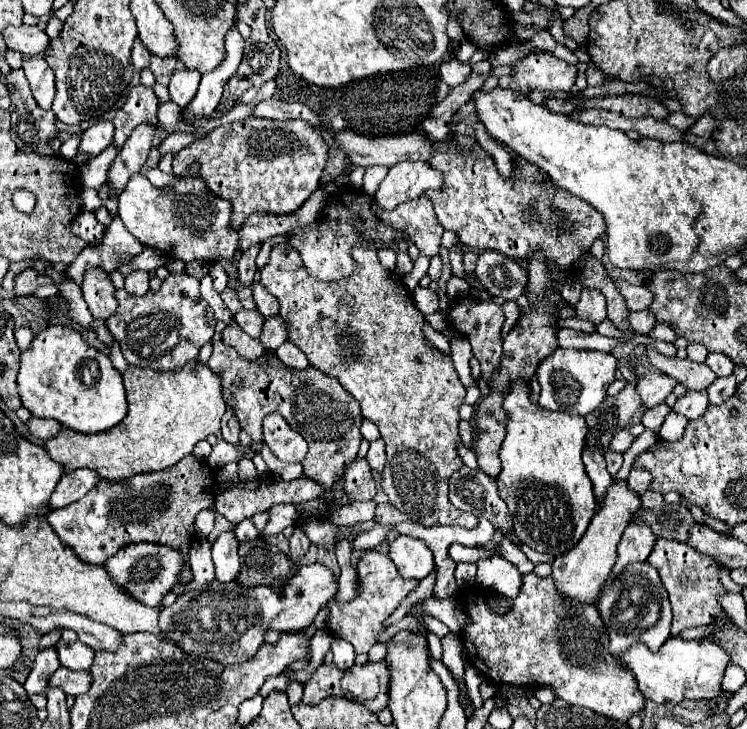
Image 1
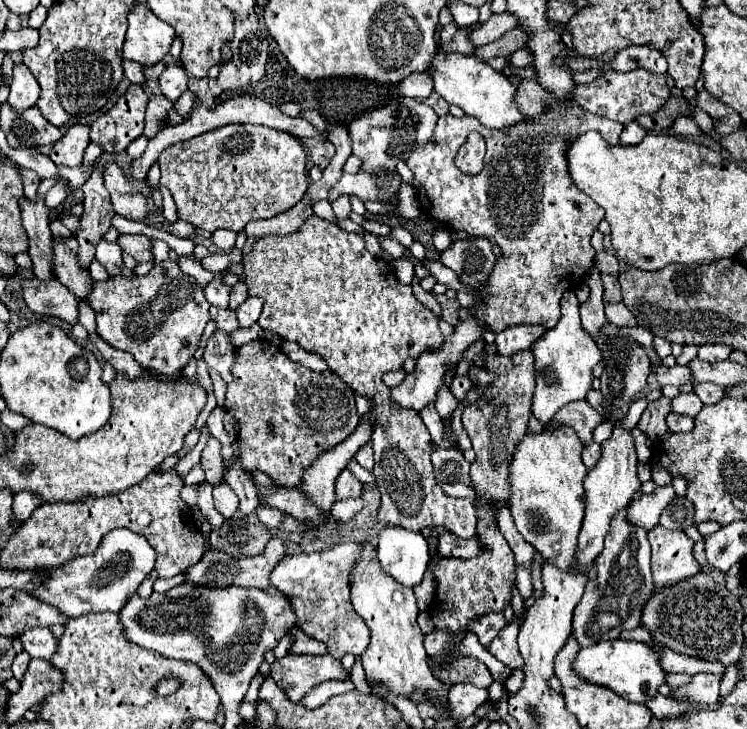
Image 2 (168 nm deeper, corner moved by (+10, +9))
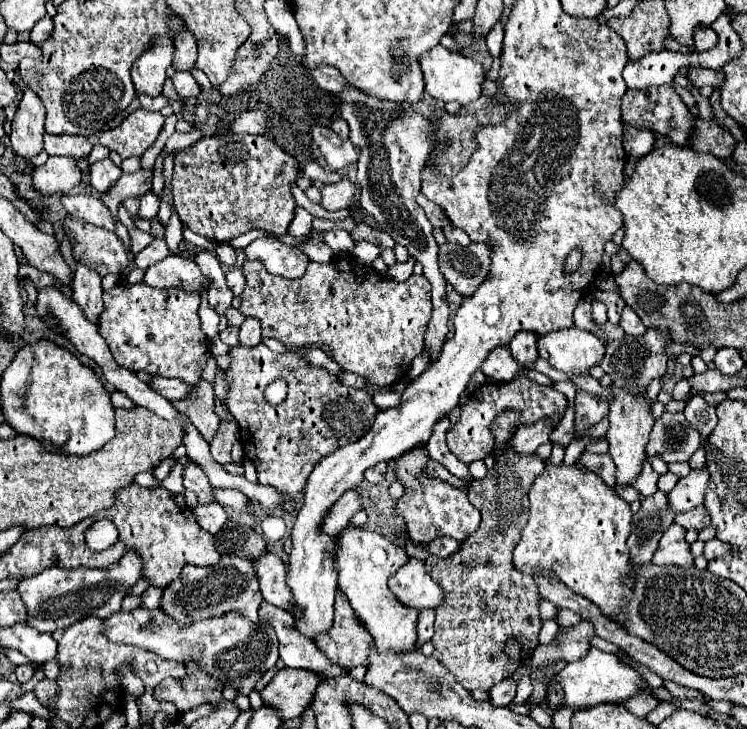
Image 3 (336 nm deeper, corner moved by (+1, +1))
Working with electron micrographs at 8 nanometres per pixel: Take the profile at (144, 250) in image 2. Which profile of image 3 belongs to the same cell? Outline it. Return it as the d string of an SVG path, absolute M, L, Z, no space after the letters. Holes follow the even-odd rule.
M171 254L167 256L165 260L157 262L155 266L149 266L145 270L145 276L147 280L155 280L155 284L149 284L153 288L181 288L185 290L187 294L203 294L209 290L209 280L201 274L199 266L189 260L189 258L183 258L179 254Z

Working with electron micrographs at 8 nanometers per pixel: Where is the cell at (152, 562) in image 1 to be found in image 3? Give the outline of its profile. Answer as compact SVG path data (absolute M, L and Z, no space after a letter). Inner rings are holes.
M129 550L123 554L119 564L109 568L47 568L37 576L23 578L19 584L21 600L27 608L27 624L39 632L55 632L59 628L67 628L77 618L97 616L107 618L113 612L121 610L121 600L127 596L127 590L141 580L141 558Z

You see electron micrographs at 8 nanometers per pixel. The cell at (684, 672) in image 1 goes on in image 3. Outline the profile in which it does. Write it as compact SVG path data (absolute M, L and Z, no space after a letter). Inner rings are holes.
M591 648L585 658L579 658L571 664L567 664L559 674L557 674L557 686L563 692L561 708L571 708L575 710L589 710L597 704L617 704L623 702L625 698L639 694L645 688L645 680L627 664L623 664L615 654L605 654L597 648Z

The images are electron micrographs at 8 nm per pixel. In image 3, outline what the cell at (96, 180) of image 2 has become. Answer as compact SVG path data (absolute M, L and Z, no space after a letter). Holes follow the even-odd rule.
M77 266L77 272L75 272L71 288L73 288L75 304L81 308L85 318L91 324L97 326L99 324L99 316L103 312L101 278L97 278L97 274L93 274L91 270L85 270L85 266Z

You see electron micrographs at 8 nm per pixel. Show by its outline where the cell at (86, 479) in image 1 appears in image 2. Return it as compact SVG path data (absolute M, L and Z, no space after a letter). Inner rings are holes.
M18 492L14 494L14 504L12 504L12 516L16 522L24 522L30 518L30 514L42 504L42 500L32 494L32 492Z

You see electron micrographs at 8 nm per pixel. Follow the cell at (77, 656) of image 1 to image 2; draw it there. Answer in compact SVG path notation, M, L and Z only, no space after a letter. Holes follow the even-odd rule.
M26 630L20 636L24 650L32 656L32 658L44 658L44 660L52 660L52 656L58 652L58 640L54 638L54 634L50 630Z

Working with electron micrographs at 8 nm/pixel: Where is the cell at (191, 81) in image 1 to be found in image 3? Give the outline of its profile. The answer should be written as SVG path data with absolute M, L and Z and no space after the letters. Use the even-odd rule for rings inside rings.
M175 72L173 84L181 98L197 98L201 94L201 86L189 72Z

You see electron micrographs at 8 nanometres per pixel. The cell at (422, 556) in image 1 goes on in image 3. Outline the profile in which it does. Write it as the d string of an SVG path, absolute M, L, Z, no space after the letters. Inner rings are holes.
M411 558L401 570L397 570L389 578L389 588L397 596L397 600L415 610L437 608L443 604L443 590L439 584L425 572L421 560Z

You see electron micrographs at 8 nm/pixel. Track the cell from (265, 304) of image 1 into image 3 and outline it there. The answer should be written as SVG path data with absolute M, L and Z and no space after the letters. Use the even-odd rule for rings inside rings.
M245 318L245 322L241 324L239 344L247 346L247 348L261 344L261 324L255 318Z

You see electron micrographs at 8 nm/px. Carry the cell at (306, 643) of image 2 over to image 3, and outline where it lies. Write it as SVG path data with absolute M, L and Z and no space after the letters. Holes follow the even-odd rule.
M263 600L259 606L259 620L269 622L275 628L277 638L279 638L279 656L285 662L285 666L313 670L313 672L325 670L325 674L329 676L347 672L335 662L329 662L329 658L321 654L317 646L309 642L309 638L301 638L301 634L297 634L293 626L293 616L285 612L283 608L277 608Z

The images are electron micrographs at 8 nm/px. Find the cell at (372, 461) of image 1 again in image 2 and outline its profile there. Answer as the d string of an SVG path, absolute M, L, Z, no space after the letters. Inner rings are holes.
M370 442L364 444L364 446L356 452L356 460L358 460L358 464L364 466L366 470L372 470L372 466L374 466L374 456L372 456L372 444L370 444Z

